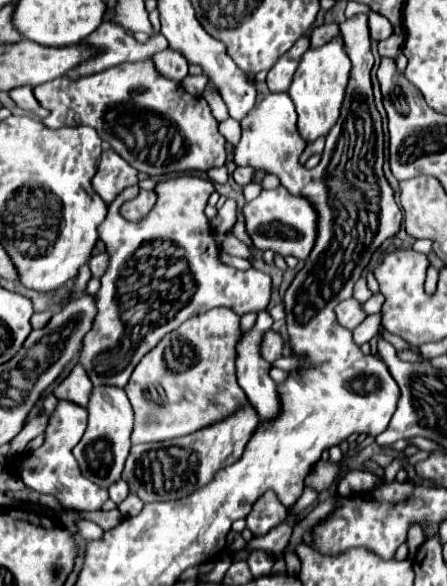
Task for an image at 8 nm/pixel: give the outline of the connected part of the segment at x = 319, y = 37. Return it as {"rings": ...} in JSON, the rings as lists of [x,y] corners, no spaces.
{"rings":[[[335,23],[315,27],[311,33],[311,47],[321,47],[321,45],[329,43],[331,39],[335,39],[337,35],[339,35],[339,25],[335,25]]]}

